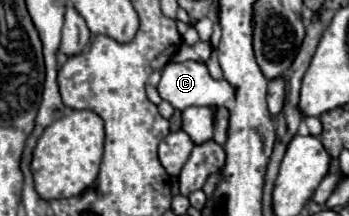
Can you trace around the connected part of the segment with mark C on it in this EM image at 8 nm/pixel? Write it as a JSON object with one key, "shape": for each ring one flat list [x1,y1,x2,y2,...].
{"shape":[[185,61,185,63,167,63,159,81,159,95,163,101,171,103,175,109,183,111,191,105,207,105,207,107,227,107,235,101,235,89,229,81,213,79,207,71,207,65]]}

